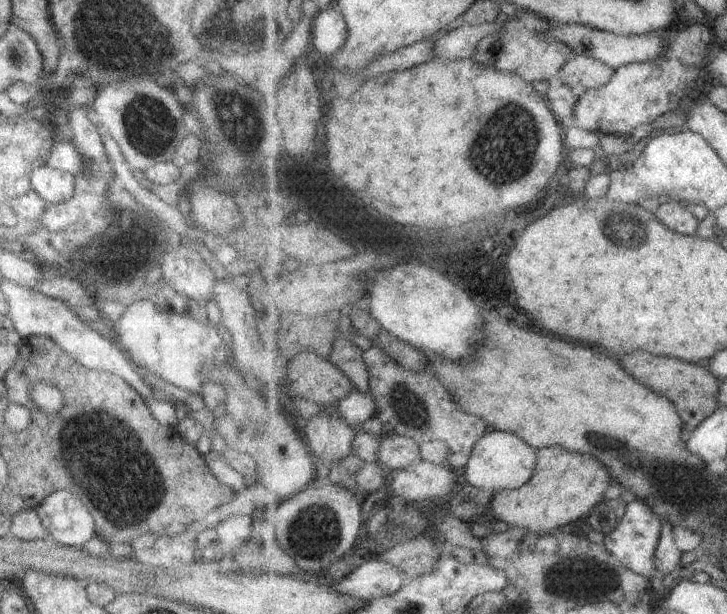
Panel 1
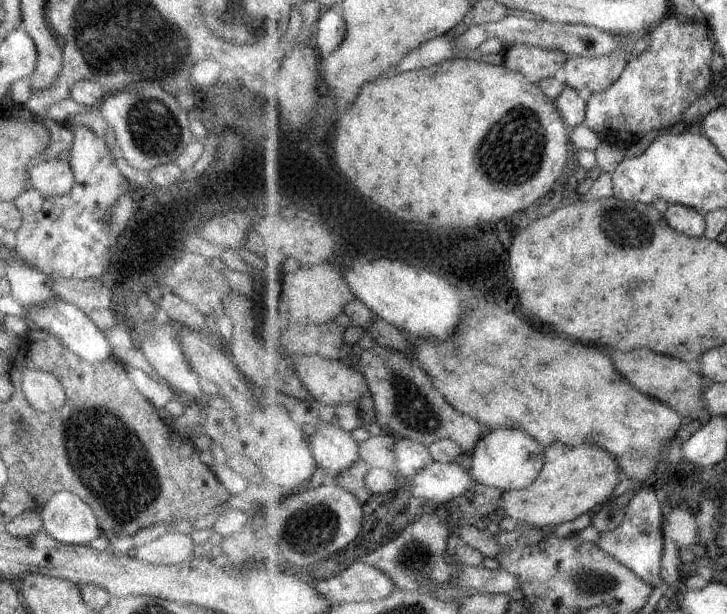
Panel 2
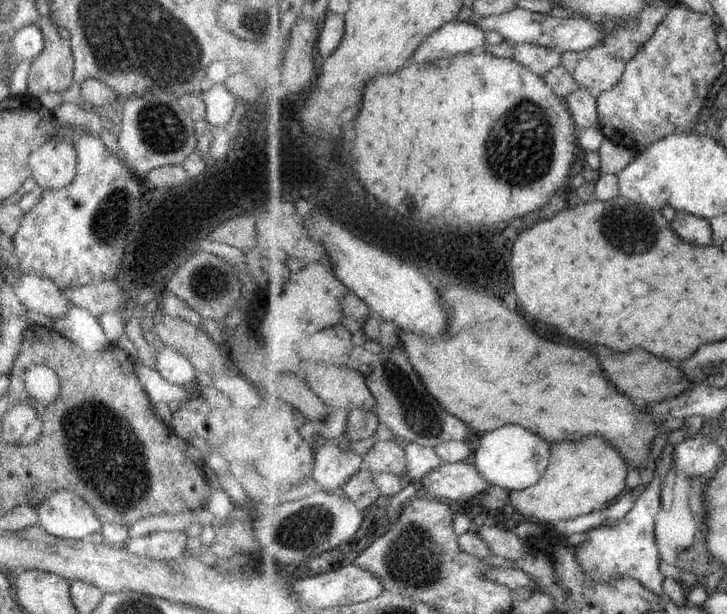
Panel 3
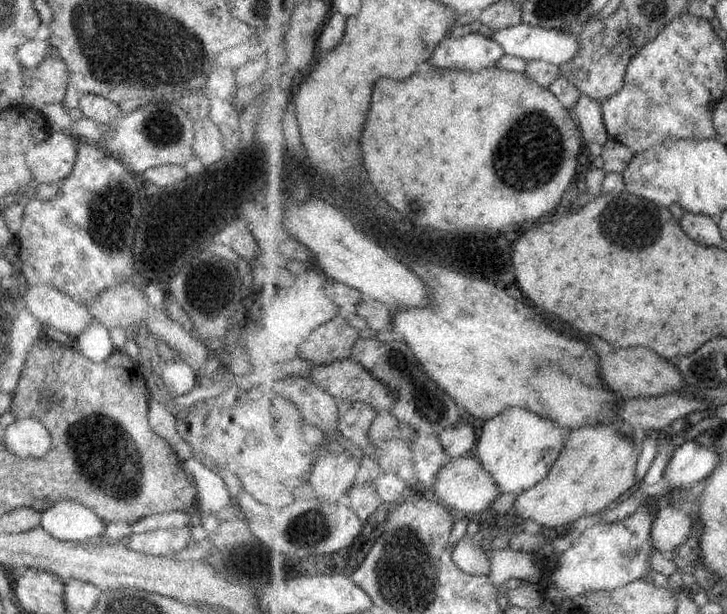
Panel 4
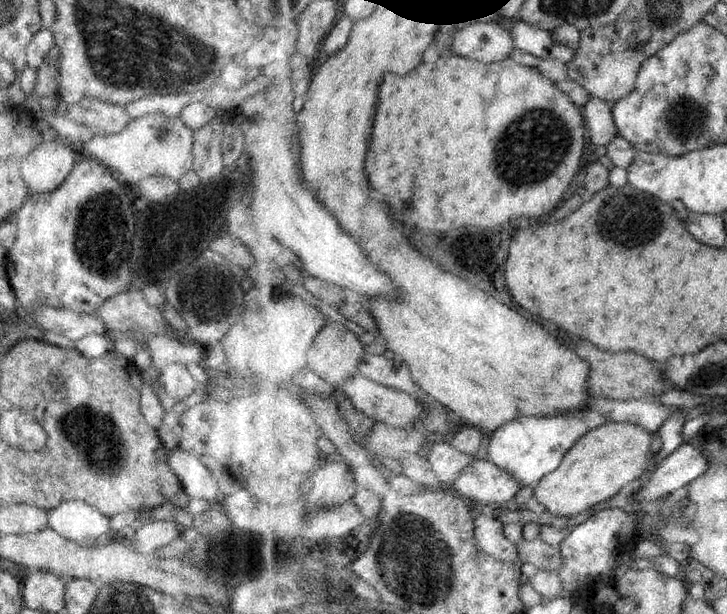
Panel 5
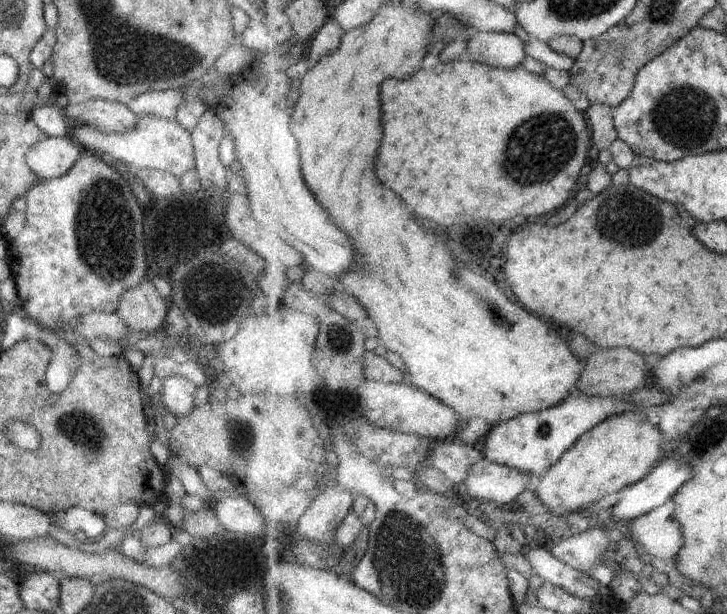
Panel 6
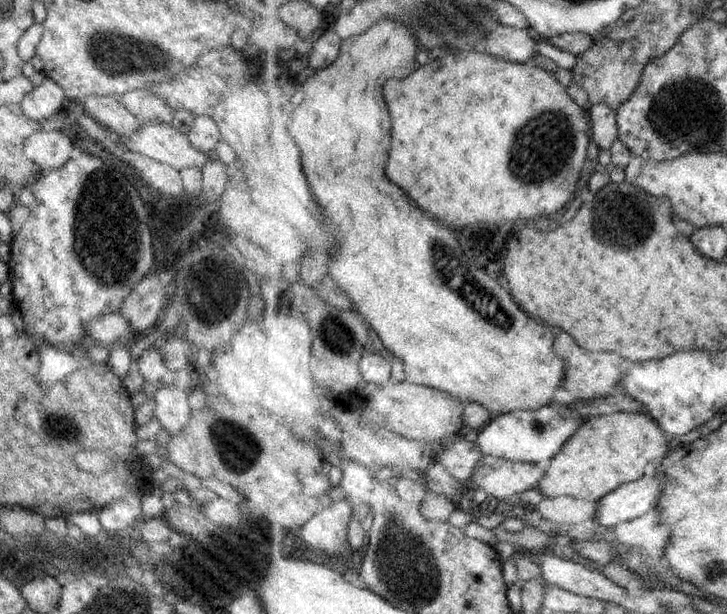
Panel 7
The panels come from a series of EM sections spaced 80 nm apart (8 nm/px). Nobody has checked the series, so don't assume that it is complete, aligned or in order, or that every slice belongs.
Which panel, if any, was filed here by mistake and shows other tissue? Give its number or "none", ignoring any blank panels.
none

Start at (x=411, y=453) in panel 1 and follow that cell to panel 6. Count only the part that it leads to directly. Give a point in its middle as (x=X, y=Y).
(x=454, y=459)

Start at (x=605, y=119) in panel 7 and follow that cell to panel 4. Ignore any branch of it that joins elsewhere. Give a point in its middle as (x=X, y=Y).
(x=589, y=113)

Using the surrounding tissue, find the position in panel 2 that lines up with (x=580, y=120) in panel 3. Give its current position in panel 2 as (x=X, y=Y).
(x=580, y=124)

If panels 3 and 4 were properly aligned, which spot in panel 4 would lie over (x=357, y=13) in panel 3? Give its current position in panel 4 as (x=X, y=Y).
(x=359, y=13)

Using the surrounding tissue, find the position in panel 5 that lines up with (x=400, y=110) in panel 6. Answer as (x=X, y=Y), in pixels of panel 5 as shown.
(x=399, y=108)

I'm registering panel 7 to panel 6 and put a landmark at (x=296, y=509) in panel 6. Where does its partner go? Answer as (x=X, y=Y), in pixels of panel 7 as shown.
(x=298, y=512)

